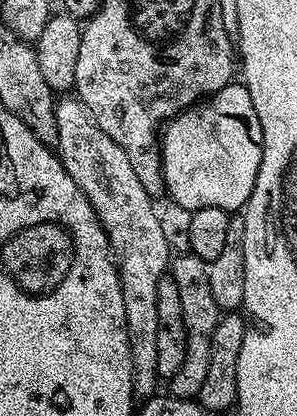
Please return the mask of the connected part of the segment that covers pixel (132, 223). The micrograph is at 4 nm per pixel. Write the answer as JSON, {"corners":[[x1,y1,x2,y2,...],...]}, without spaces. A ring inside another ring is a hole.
{"corners":[[68,94,56,101,56,125,58,134,54,145,60,157,60,164,74,178,78,190,86,194,86,202,94,210,98,222,108,235,108,244,116,261,122,282,122,303,126,306,126,326,130,338,130,358,132,359,132,390,137,397,151,398,157,395,158,388,158,282,170,268,170,251,168,252,168,236,164,233,164,224,158,213,152,209,153,197,138,182,138,174,134,174,134,166,130,166,130,158,126,158,126,150,94,122,94,114,75,95]]}

